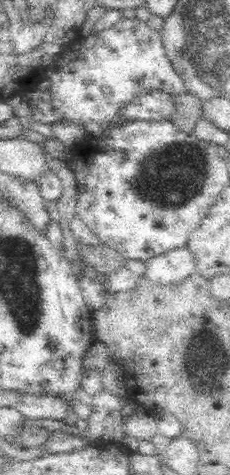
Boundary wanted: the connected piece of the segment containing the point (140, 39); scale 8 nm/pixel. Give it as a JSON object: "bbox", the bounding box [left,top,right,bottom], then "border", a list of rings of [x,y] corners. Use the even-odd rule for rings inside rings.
{"bbox":[46,17,185,123],"border":[[[122,17],[114,27],[102,31],[96,43],[90,48],[82,47],[78,59],[71,60],[64,69],[51,68],[46,85],[52,106],[74,123],[88,119],[96,123],[121,121],[119,108],[140,90],[160,89],[168,95],[185,91],[182,76],[166,55],[159,31],[135,17]]]}

